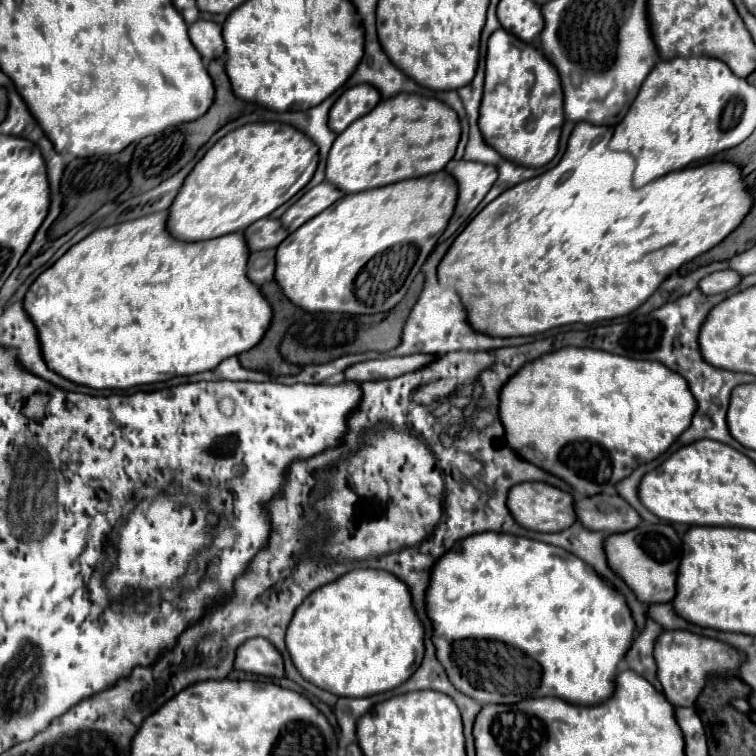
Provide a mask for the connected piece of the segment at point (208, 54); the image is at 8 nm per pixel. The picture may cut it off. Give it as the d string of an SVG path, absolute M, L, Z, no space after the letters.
M196 21L188 27L188 35L190 35L190 41L196 45L198 53L202 55L204 63L208 65L212 59L218 59L224 55L226 47L224 47L224 41L222 41L222 31L216 23L212 21Z

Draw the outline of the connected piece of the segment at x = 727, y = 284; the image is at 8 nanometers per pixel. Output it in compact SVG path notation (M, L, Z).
M726 269L726 271L718 271L718 273L712 273L712 275L706 275L698 283L698 289L704 295L716 295L716 293L730 291L732 287L738 285L738 281L740 281L740 275L738 273L732 273L730 269Z

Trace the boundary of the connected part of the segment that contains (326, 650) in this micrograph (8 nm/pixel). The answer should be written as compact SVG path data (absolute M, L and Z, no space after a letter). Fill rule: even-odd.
M354 569L340 579L312 591L286 629L286 649L298 673L316 687L338 697L370 697L402 685L424 657L424 629L412 609L408 589L394 575L376 569Z

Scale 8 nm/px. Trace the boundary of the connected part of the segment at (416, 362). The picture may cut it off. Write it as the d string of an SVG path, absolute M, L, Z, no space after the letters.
M408 355L408 357L386 357L386 359L374 359L374 361L362 361L356 365L350 365L344 371L346 381L380 381L380 379L392 379L404 373L410 373L412 369L420 369L420 365L426 365L434 357L420 357L420 355Z

